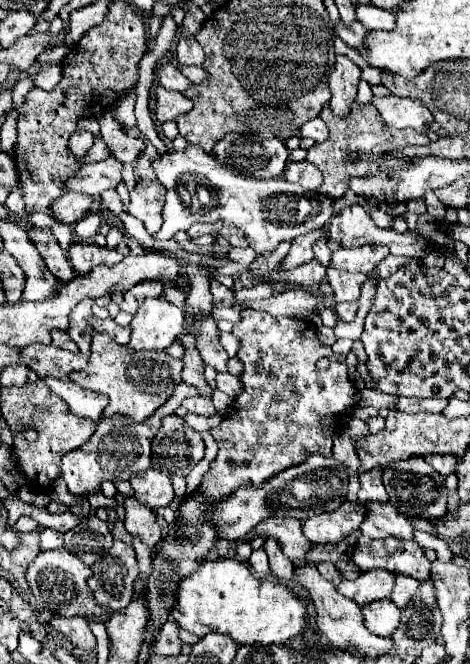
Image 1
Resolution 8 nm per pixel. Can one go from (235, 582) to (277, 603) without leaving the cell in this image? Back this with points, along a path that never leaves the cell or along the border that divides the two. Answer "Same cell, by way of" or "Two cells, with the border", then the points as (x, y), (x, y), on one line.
Same cell, by way of (262, 602)

